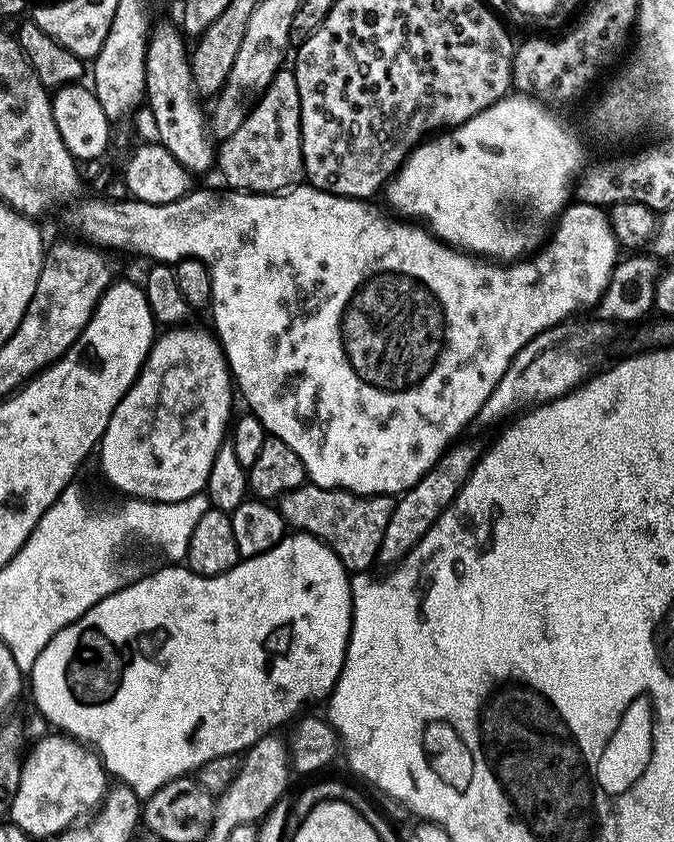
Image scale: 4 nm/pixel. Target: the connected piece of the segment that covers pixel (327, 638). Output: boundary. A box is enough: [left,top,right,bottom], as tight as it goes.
[30,532,352,798]

